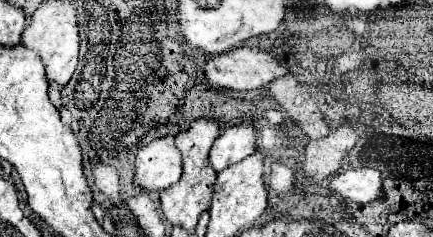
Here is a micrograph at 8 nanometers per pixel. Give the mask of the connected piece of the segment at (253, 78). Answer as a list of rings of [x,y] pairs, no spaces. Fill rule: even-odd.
[[[243,46],[243,48],[233,48],[233,50],[229,50],[229,52],[223,52],[223,54],[221,54],[221,52],[209,52],[209,56],[213,56],[213,54],[219,54],[219,56],[211,58],[211,60],[207,62],[207,68],[205,68],[205,76],[207,76],[207,82],[209,82],[211,86],[221,86],[221,88],[235,90],[235,92],[249,92],[249,90],[259,90],[259,88],[271,84],[273,80],[277,80],[279,76],[289,74],[289,68],[287,68],[287,66],[283,66],[277,58],[273,58],[269,52],[259,50],[259,48],[247,48],[247,46]]]

